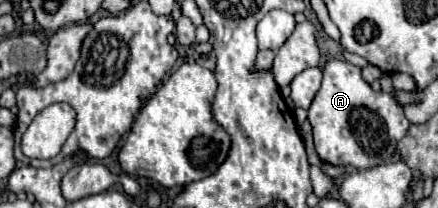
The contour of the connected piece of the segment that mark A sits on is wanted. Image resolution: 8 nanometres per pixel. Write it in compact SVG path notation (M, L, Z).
M333 59L323 67L323 83L309 107L315 149L325 163L345 165L351 169L371 169L391 161L397 141L409 131L403 109L389 97L373 91L363 81L361 69Z

